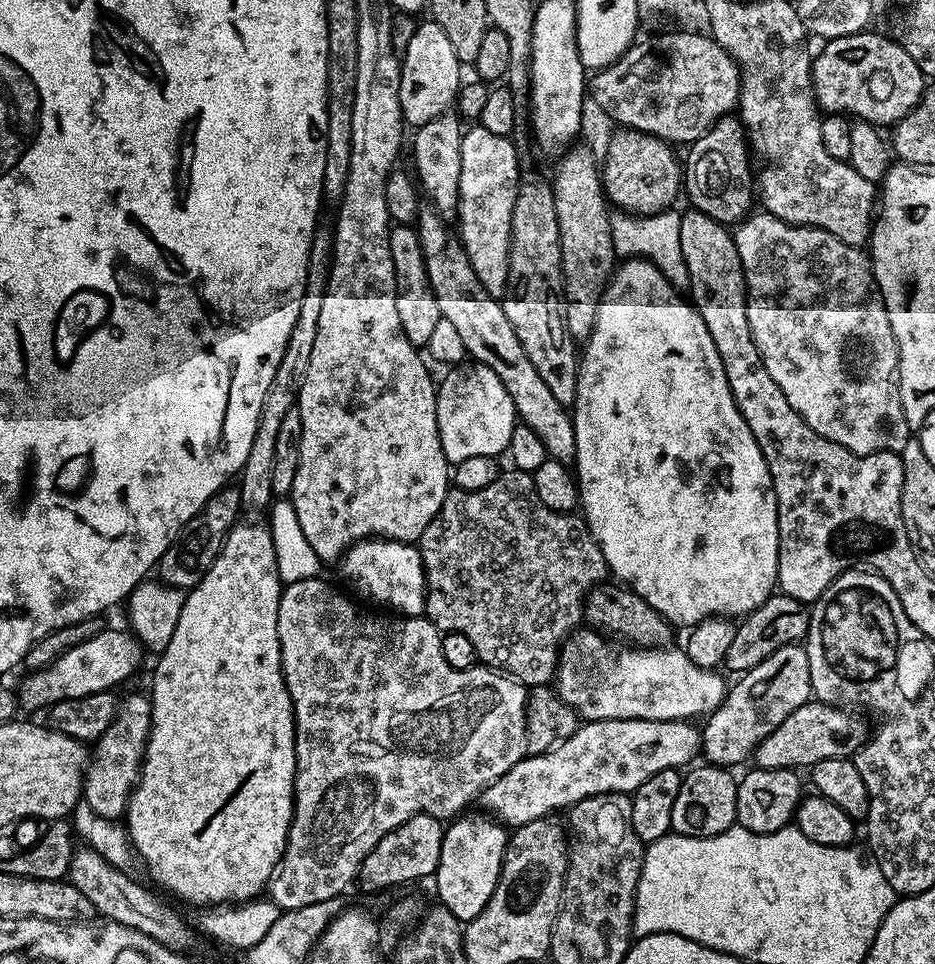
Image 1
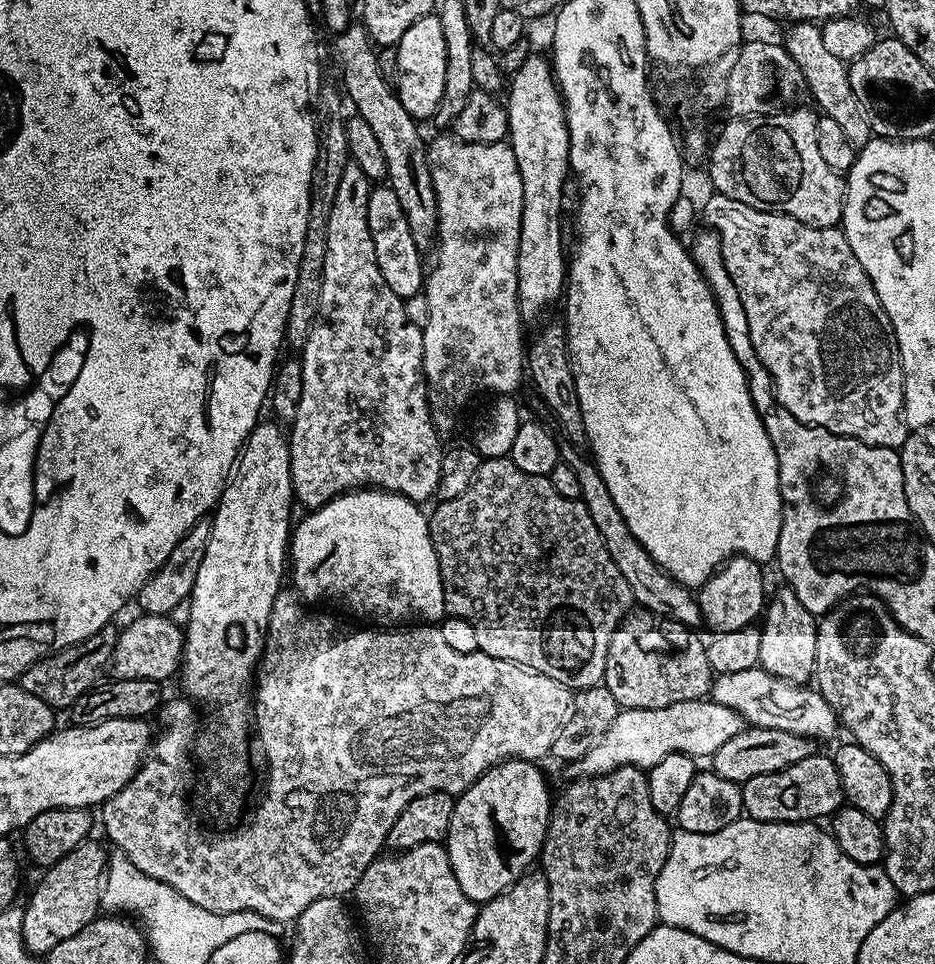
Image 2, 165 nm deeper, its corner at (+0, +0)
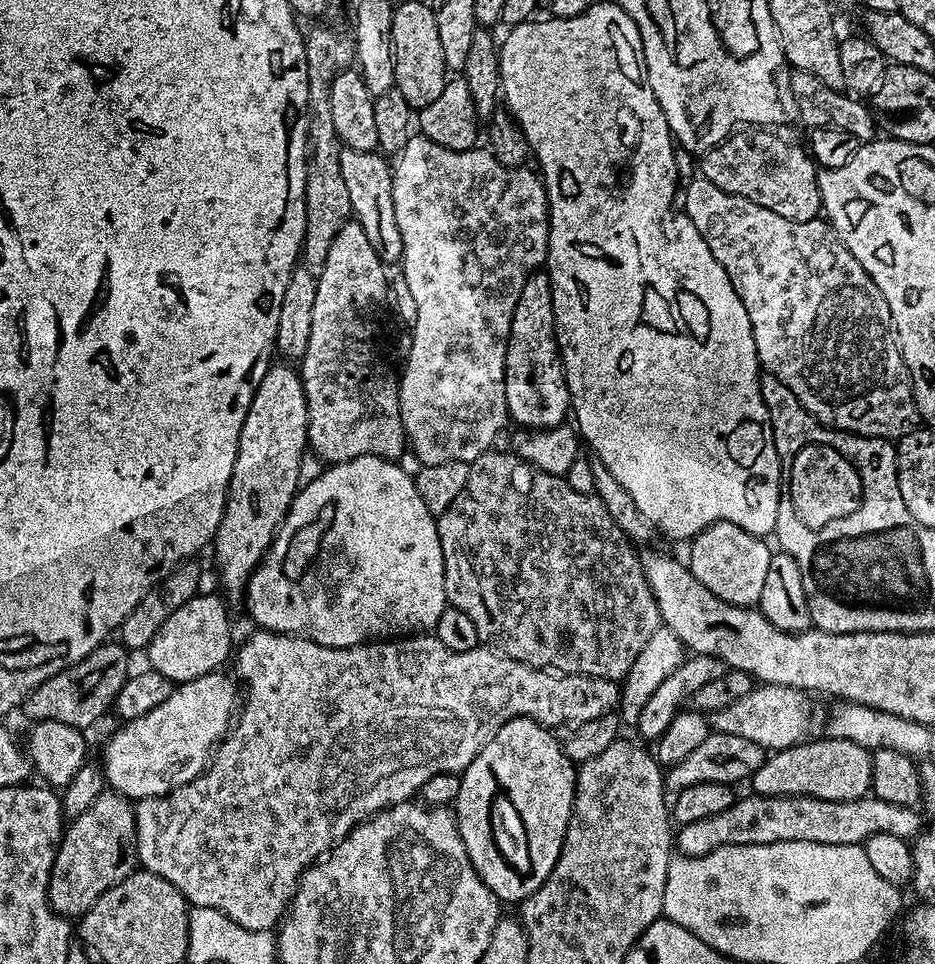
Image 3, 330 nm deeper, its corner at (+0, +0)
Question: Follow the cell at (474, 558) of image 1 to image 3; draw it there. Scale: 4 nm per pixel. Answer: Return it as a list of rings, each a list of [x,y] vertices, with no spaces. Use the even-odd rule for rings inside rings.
[[[486,451],[469,464],[470,478],[466,478],[462,494],[458,494],[454,502],[450,502],[448,509],[436,522],[444,559],[444,589],[448,595],[448,604],[462,610],[462,614],[467,614],[474,621],[481,645],[491,646],[511,660],[521,660],[523,664],[529,664],[532,668],[555,670],[560,674],[597,676],[617,682],[623,681],[650,636],[662,626],[658,602],[654,602],[654,594],[646,582],[637,549],[632,549],[635,548],[633,541],[629,540],[622,530],[618,530],[614,518],[610,518],[606,506],[602,506],[595,494],[578,494],[578,490],[570,490],[565,477],[546,474],[533,468],[511,451],[496,451]]]

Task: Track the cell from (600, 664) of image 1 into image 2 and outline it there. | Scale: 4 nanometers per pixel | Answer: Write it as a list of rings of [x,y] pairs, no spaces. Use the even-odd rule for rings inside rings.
[[[759,666],[738,670],[738,674],[717,675],[712,682],[710,698],[722,706],[730,706],[730,710],[744,717],[753,728],[787,730],[817,742],[830,739],[836,728],[838,732],[836,712],[819,690],[808,684],[791,684]]]

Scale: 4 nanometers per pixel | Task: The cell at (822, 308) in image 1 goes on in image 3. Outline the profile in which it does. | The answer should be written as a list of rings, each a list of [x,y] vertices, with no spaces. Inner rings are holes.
[[[703,178],[690,181],[688,189],[685,192],[683,189],[682,211],[694,222],[698,234],[702,234],[706,246],[710,246],[710,254],[718,258],[738,298],[742,298],[742,306],[746,306],[746,314],[750,314],[750,326],[754,334],[754,346],[760,359],[761,369],[774,374],[774,378],[786,382],[786,386],[790,386],[798,402],[802,402],[802,406],[811,416],[815,416],[820,423],[827,424],[829,428],[839,428],[841,432],[853,432],[855,436],[876,436],[879,440],[893,442],[899,441],[901,436],[905,436],[907,432],[917,427],[918,413],[916,399],[912,393],[912,379],[900,353],[900,346],[892,326],[890,306],[886,306],[886,298],[882,298],[882,290],[874,286],[862,262],[858,262],[858,258],[850,254],[850,250],[840,241],[840,236],[833,230],[827,219],[817,218],[810,222],[790,222],[790,218],[782,218],[782,214],[774,214],[774,210],[766,210],[766,206],[758,206],[741,196],[732,196],[726,190],[718,190],[714,182]]]

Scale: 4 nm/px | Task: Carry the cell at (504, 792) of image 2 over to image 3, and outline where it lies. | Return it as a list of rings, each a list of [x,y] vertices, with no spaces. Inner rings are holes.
[[[528,716],[506,722],[482,746],[482,750],[460,776],[460,789],[454,805],[458,834],[466,846],[466,854],[482,882],[501,902],[525,900],[554,870],[576,797],[577,765],[564,752],[563,743],[551,728],[545,728]]]

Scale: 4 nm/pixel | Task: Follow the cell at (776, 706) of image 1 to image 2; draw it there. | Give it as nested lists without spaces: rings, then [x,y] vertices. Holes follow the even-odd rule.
[[[780,586],[773,596],[771,593],[762,613],[762,623],[759,625],[762,638],[759,667],[791,684],[808,684],[816,670],[817,623],[817,617],[812,616],[802,602],[798,602],[794,590]]]

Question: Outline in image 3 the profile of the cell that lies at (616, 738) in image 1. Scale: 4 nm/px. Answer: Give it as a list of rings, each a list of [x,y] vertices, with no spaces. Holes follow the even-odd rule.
[[[760,684],[754,686],[746,698],[738,698],[738,702],[726,706],[726,710],[711,713],[710,724],[722,734],[735,734],[749,742],[758,742],[758,746],[765,750],[793,748],[809,735],[807,732],[812,728],[812,700],[809,693],[801,692],[798,688]]]

